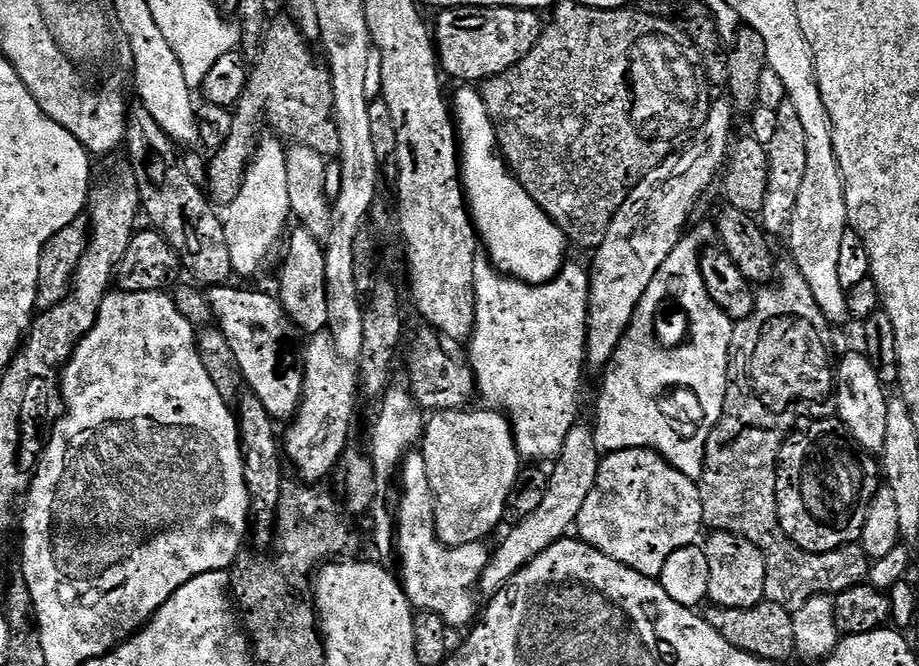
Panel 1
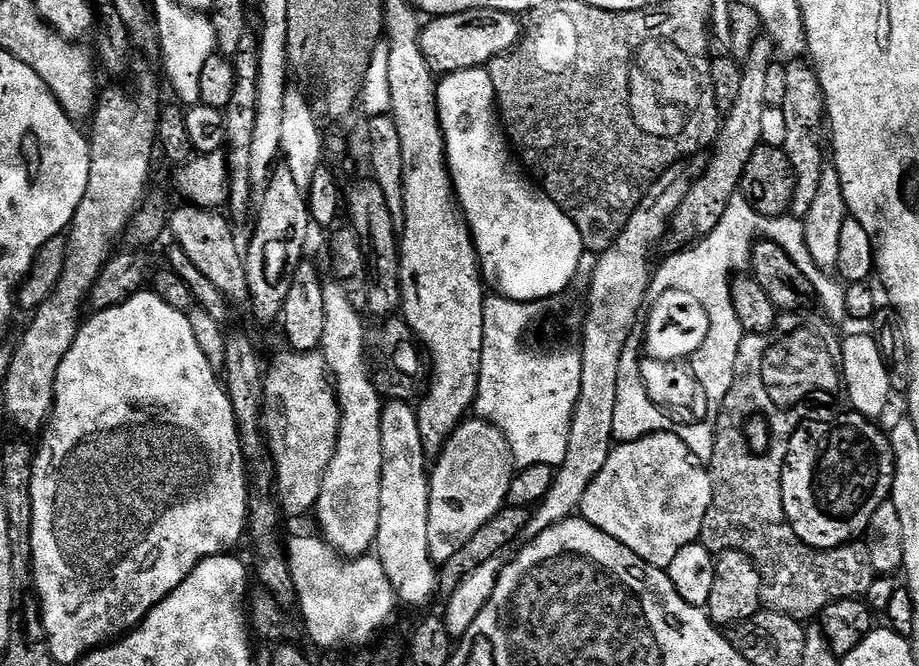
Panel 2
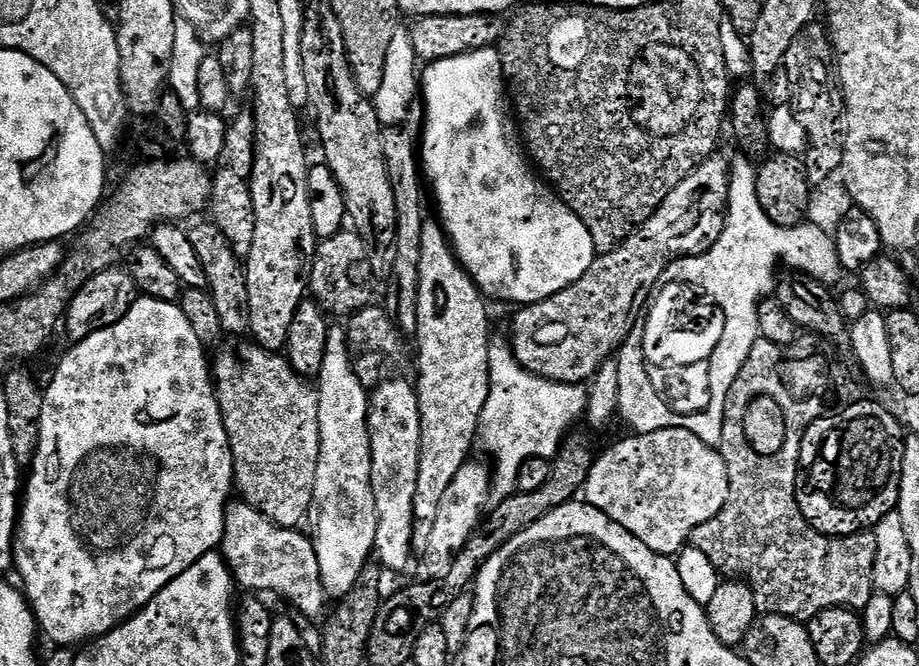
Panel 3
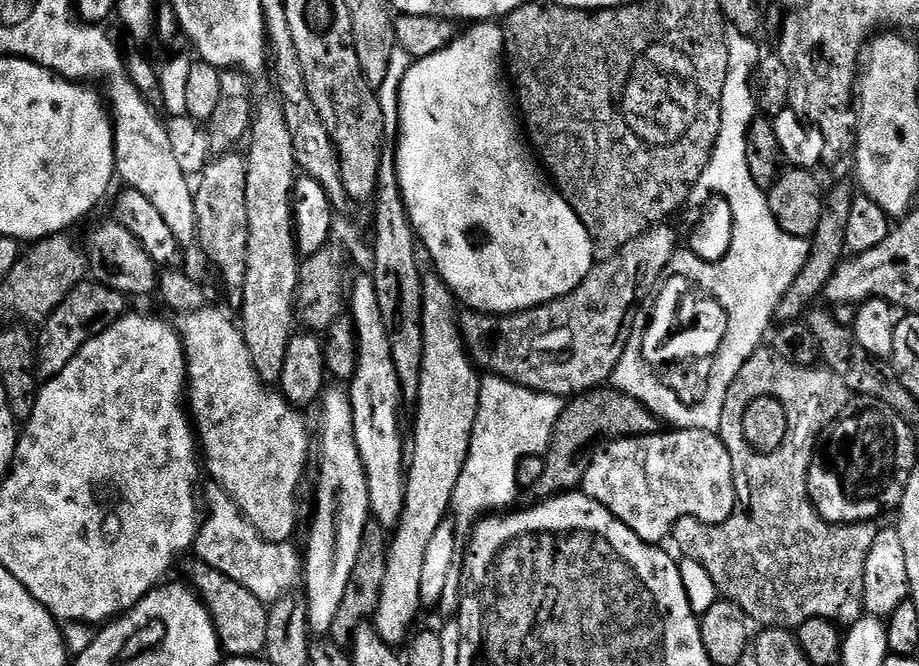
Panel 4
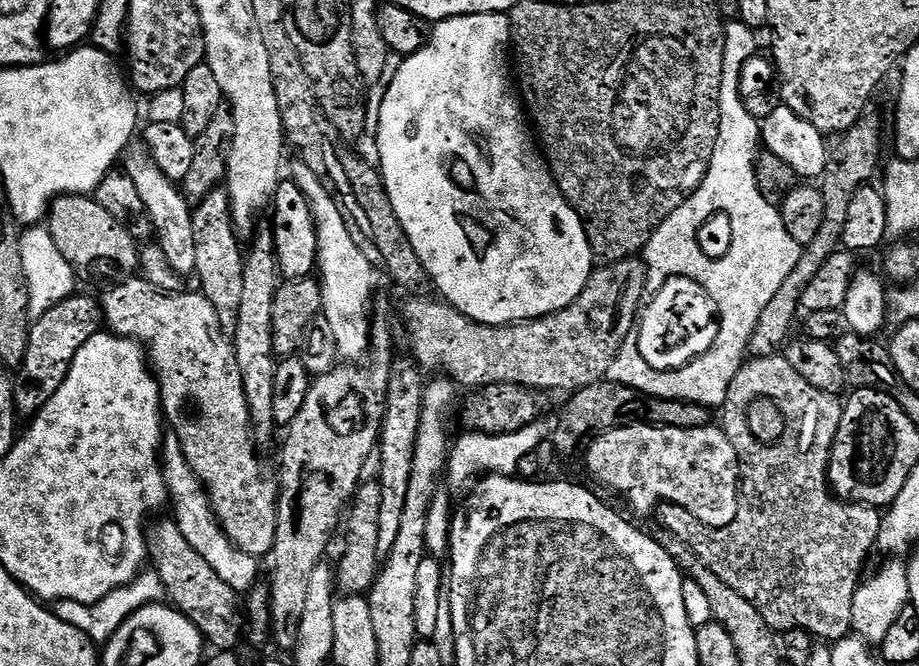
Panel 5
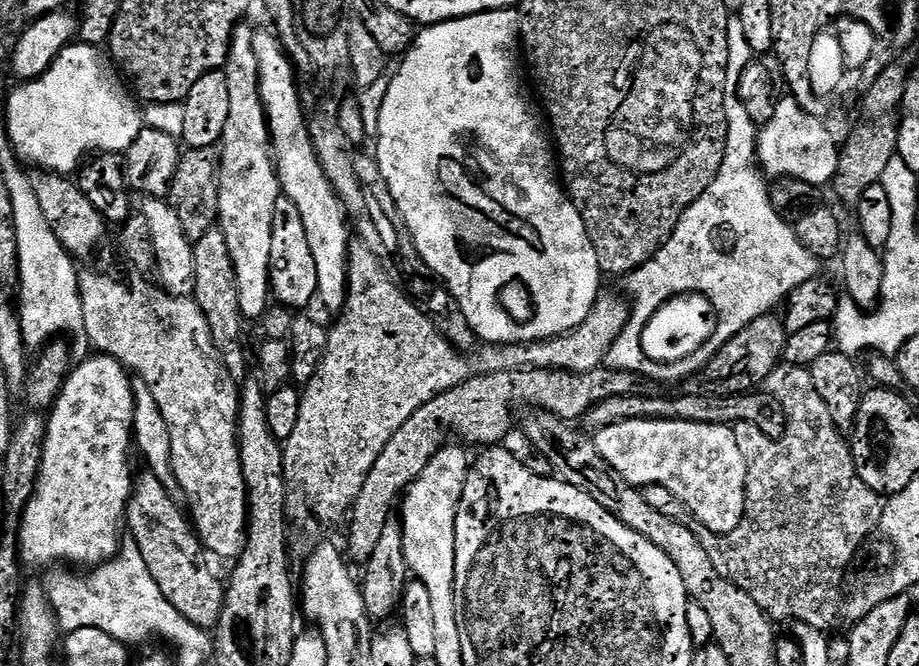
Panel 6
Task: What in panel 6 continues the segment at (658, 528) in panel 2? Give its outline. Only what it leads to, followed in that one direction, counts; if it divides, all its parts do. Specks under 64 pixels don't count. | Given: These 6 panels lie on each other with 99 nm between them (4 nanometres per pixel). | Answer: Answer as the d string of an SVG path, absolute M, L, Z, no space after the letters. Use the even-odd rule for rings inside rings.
M622 420L599 429L594 436L596 449L602 459L627 482L641 490L651 484L665 488L677 496L692 511L696 524L708 528L717 537L729 535L743 520L747 504L747 462L738 450L733 429L727 424L710 425L682 420Z

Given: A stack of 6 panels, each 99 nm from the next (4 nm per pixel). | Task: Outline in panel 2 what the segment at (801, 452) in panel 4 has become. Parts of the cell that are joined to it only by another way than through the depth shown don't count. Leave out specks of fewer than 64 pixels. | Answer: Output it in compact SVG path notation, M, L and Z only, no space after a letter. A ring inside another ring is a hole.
M752 370L737 377L729 394L724 399L724 422L719 429L715 450L710 460L716 464L717 479L724 482L730 494L730 500L713 513L708 531L704 536L704 544L714 554L726 552L745 552L756 563L771 566L772 580L767 583L767 607L771 611L786 613L799 620L807 620L827 611L835 601L865 597L875 587L878 573L873 566L872 549L863 541L855 540L851 544L838 548L808 548L796 536L787 517L786 494L783 487L783 465L770 462L770 458L755 454L746 441L745 431L741 428L750 416L759 411L759 404L768 398L768 384L765 377Z

